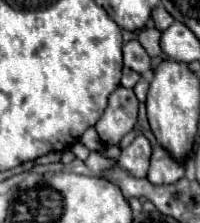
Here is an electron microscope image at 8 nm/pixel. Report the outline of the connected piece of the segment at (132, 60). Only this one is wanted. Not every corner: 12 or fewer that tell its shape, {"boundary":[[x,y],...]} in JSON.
{"boundary":[[140,41],[122,47],[124,65],[148,77],[150,55]]}

